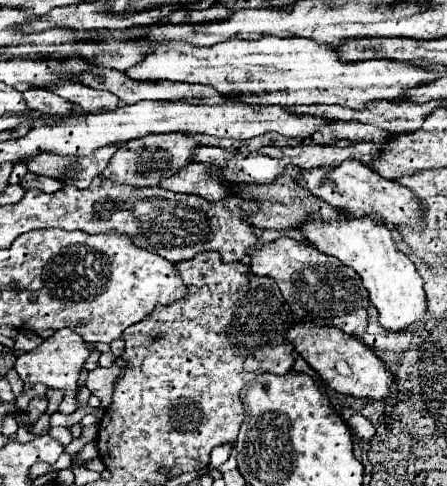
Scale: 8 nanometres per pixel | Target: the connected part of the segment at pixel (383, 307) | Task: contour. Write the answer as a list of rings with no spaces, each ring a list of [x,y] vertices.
[[[345,212],[345,218],[325,224],[315,216],[301,230],[317,250],[321,250],[327,256],[339,258],[345,266],[353,268],[361,276],[363,286],[367,288],[369,298],[379,312],[379,324],[385,330],[395,334],[405,332],[405,328],[421,320],[421,316],[427,312],[423,278],[417,274],[417,268],[409,260],[409,256],[395,248],[389,228],[381,224],[377,218],[355,218],[351,214],[347,216]]]

